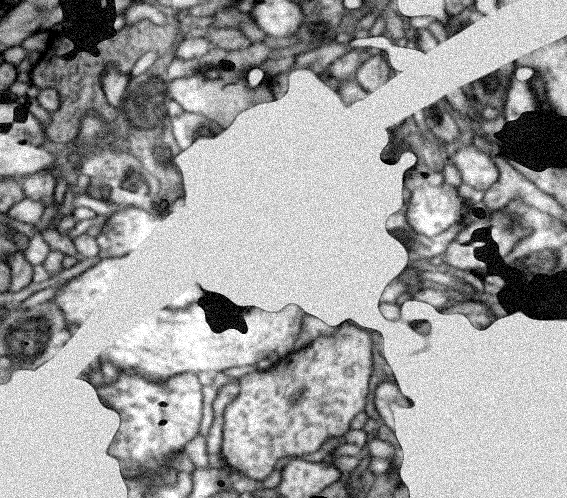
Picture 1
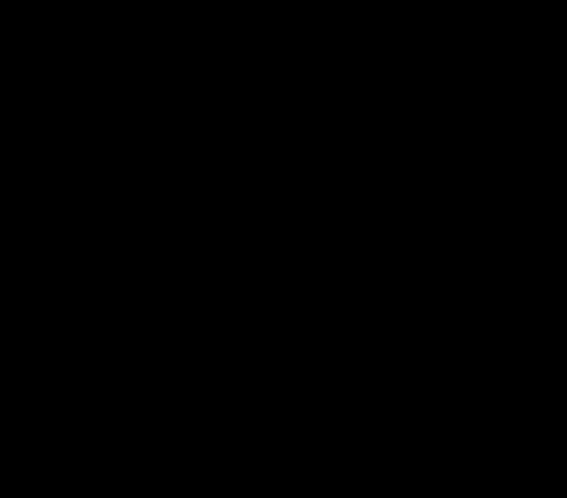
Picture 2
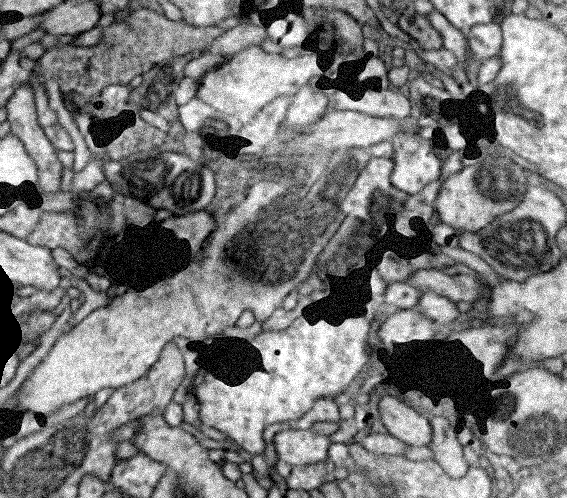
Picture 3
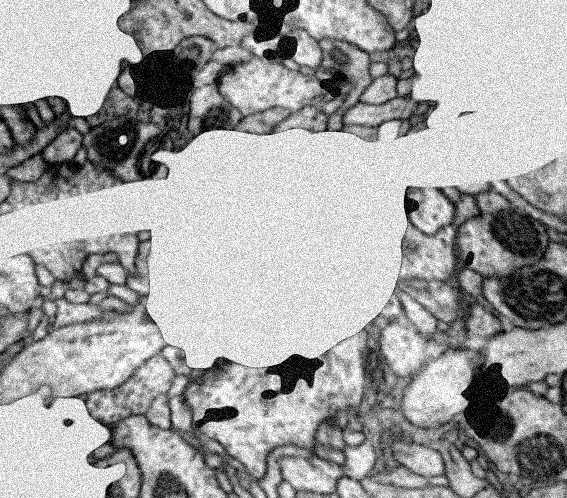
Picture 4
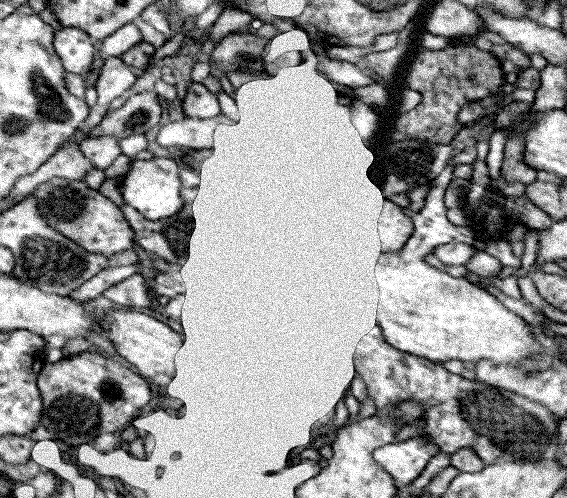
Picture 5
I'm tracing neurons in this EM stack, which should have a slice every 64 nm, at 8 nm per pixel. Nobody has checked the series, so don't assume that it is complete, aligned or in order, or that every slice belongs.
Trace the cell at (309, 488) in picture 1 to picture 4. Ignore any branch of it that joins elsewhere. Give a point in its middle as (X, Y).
(316, 478)

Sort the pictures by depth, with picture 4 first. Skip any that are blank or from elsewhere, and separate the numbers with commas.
4, 3, 5, 1

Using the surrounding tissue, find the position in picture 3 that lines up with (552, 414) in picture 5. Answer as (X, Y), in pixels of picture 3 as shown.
(11, 451)

